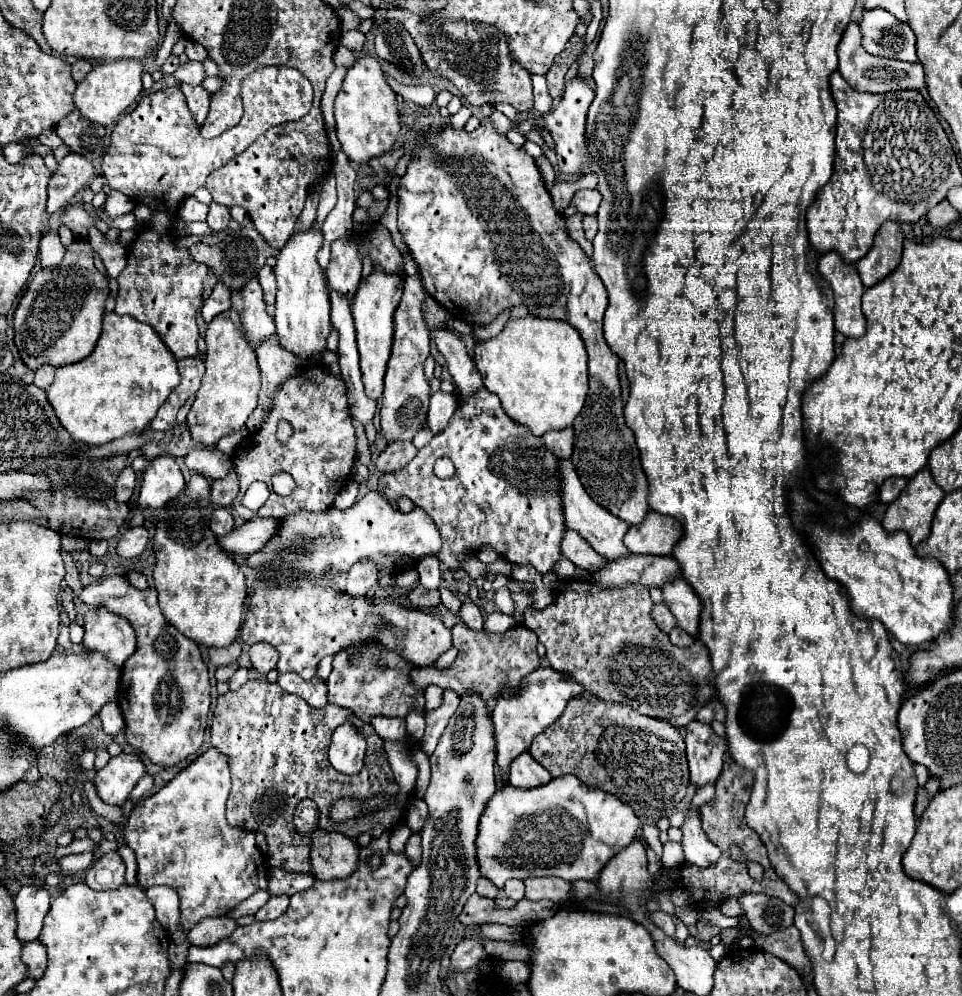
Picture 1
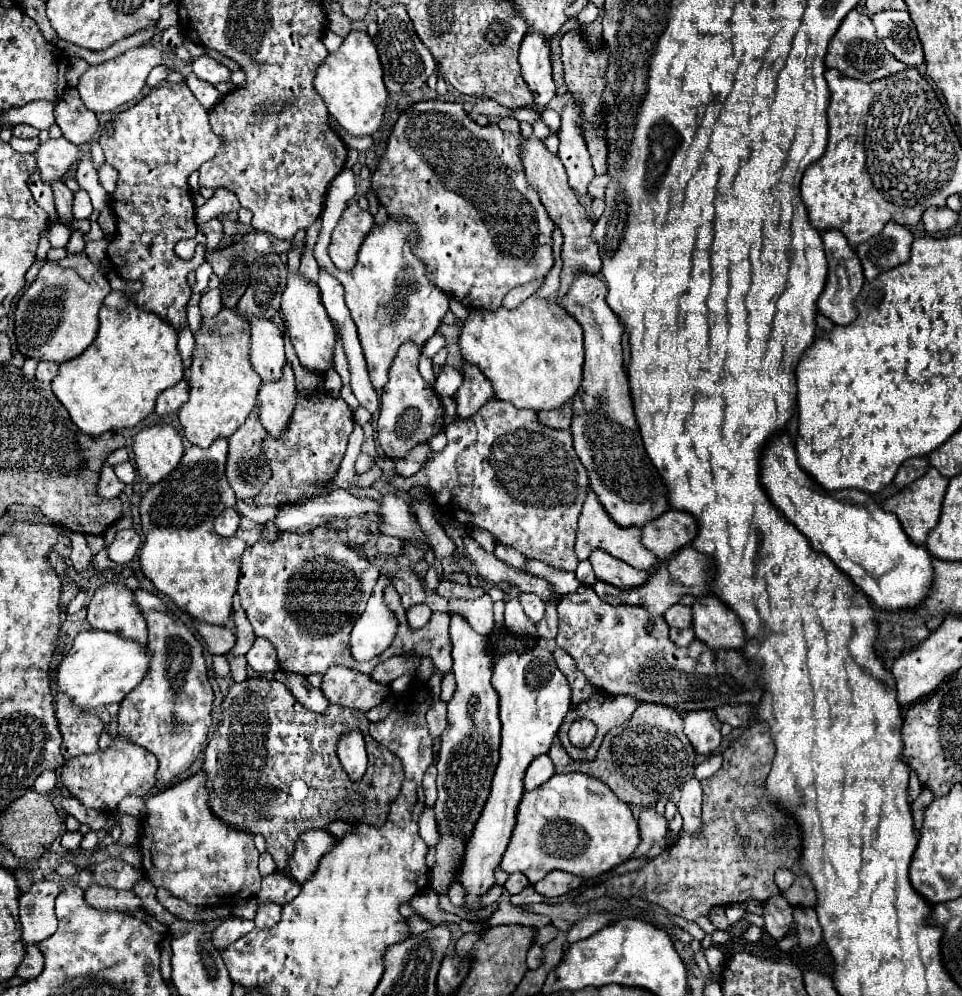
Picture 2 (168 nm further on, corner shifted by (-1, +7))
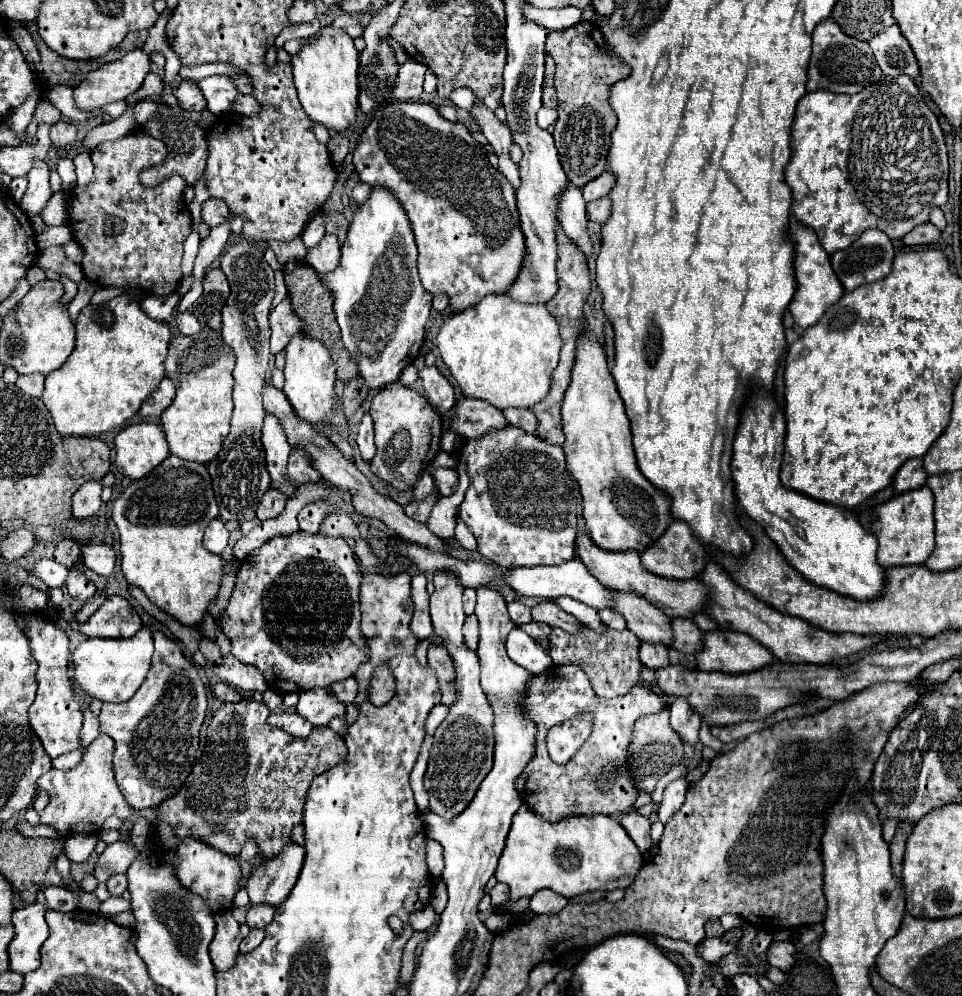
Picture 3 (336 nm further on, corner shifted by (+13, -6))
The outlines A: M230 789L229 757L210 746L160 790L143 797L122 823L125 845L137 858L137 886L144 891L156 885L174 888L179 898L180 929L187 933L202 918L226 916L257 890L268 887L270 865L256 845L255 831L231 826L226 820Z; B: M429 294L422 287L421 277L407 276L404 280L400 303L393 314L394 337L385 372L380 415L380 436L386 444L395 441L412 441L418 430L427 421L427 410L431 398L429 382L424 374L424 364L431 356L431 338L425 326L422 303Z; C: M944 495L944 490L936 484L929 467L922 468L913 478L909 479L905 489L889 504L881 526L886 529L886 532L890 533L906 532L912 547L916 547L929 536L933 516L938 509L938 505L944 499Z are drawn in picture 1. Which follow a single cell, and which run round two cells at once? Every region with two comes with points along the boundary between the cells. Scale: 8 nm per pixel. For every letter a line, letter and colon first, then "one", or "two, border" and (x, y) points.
A: one
B: one
C: one

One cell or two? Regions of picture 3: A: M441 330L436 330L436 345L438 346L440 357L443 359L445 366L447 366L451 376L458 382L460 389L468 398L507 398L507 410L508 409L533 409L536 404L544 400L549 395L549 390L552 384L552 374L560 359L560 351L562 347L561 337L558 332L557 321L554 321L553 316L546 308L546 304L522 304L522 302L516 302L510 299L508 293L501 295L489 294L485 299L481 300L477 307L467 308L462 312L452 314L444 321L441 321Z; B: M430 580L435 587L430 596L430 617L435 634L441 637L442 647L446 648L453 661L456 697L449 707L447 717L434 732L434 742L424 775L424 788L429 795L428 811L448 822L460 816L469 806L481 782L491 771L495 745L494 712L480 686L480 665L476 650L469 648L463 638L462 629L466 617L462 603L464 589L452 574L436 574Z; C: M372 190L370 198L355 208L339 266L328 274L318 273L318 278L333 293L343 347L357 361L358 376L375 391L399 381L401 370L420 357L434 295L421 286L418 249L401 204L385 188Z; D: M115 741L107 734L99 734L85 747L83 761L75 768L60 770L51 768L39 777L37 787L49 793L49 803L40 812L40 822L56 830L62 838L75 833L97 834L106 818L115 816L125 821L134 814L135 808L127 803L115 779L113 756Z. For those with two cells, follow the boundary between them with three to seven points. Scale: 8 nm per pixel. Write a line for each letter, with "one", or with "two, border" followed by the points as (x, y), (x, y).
A: one
B: one
C: one
D: one

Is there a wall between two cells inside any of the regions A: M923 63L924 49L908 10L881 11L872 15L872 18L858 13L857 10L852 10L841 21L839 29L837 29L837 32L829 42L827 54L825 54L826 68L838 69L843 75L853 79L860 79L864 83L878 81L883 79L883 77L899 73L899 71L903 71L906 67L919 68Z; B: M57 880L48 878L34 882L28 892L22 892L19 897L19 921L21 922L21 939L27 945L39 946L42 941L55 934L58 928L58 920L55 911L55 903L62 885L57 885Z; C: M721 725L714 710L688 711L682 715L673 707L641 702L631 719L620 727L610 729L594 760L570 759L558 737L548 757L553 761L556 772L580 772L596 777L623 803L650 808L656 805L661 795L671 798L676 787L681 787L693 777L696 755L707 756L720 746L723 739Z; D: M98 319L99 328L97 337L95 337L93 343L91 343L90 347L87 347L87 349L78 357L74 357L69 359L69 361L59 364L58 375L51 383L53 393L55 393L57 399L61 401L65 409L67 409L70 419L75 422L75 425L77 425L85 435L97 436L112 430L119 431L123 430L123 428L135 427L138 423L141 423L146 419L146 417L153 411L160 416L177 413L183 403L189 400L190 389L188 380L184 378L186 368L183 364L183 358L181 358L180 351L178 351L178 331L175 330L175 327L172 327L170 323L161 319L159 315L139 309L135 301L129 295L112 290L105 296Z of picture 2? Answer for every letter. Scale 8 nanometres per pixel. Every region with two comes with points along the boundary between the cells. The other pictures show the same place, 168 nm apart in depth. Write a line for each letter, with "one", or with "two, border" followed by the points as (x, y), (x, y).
A: two, border (872, 18), (871, 21), (875, 34), (880, 43), (906, 66)
B: one
C: two, border (683, 715), (683, 732), (697, 754)
D: two, border (184, 378), (168, 386), (155, 399), (154, 410)

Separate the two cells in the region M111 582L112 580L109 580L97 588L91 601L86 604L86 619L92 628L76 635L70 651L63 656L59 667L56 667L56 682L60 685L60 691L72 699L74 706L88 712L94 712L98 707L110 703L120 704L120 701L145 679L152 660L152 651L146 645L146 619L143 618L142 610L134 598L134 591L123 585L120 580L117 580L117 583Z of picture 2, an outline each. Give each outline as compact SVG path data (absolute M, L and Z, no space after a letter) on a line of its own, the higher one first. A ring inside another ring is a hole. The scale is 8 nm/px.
M120 580L103 583L87 603L86 619L92 629L112 631L123 638L146 644L148 628L134 591Z
M90 629L79 632L70 651L63 656L56 667L56 682L60 691L72 699L80 710L94 712L98 707L120 704L125 696L139 686L150 669L152 651L144 644L127 639L112 631Z

